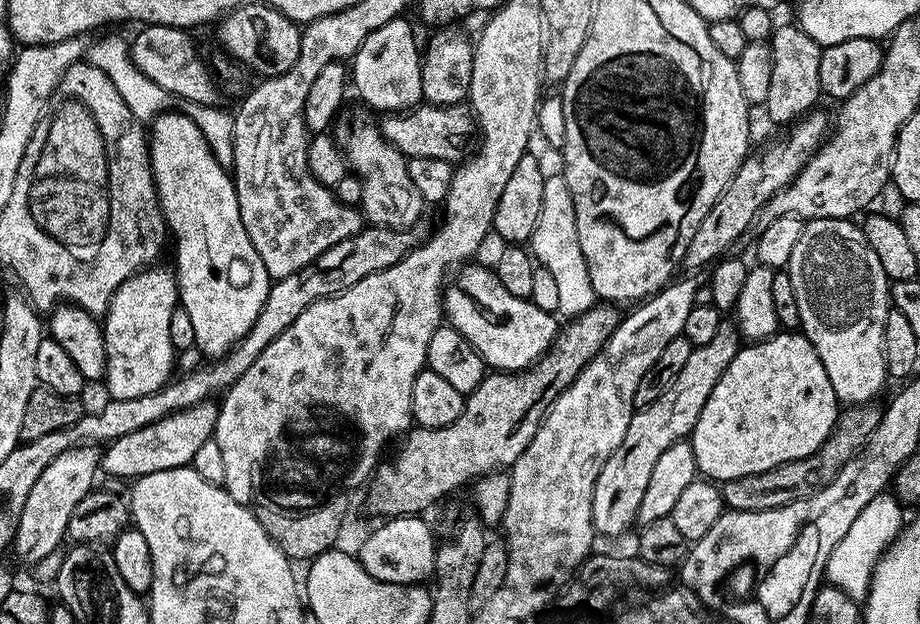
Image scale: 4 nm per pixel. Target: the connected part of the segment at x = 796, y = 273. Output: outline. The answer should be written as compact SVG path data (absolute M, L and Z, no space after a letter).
M834 217L808 220L802 234L798 234L798 242L786 265L798 298L799 331L814 346L822 366L826 366L826 378L830 378L830 386L834 386L836 399L844 406L873 403L884 383L890 380L884 357L890 281L886 270L882 270L882 262L878 262L878 254L874 254L870 242L866 242L863 227L852 223L856 222Z

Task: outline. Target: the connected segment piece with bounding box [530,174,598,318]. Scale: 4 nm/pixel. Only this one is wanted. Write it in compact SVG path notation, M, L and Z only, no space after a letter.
M545 175L542 186L542 214L538 214L538 226L534 226L530 252L535 263L550 270L554 278L561 317L575 318L597 303L594 286L590 286L590 270L586 270L586 258L582 258L582 246L578 246L574 198L570 198L570 186L566 186L563 175Z

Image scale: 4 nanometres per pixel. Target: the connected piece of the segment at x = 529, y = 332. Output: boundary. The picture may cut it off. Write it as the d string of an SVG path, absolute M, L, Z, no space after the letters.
M468 262L451 277L444 289L444 316L478 350L489 369L501 372L523 372L551 348L558 331L557 317L534 306L523 296L510 294L491 267Z

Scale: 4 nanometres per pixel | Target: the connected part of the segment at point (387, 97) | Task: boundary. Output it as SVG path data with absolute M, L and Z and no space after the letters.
M397 18L386 22L386 26L378 26L374 34L362 42L362 46L356 51L350 60L350 84L356 92L372 108L377 108L377 113L391 114L393 112L407 112L416 107L424 100L422 94L422 70L420 61L422 59L421 45L416 45L416 36L412 28L407 24L407 19Z

